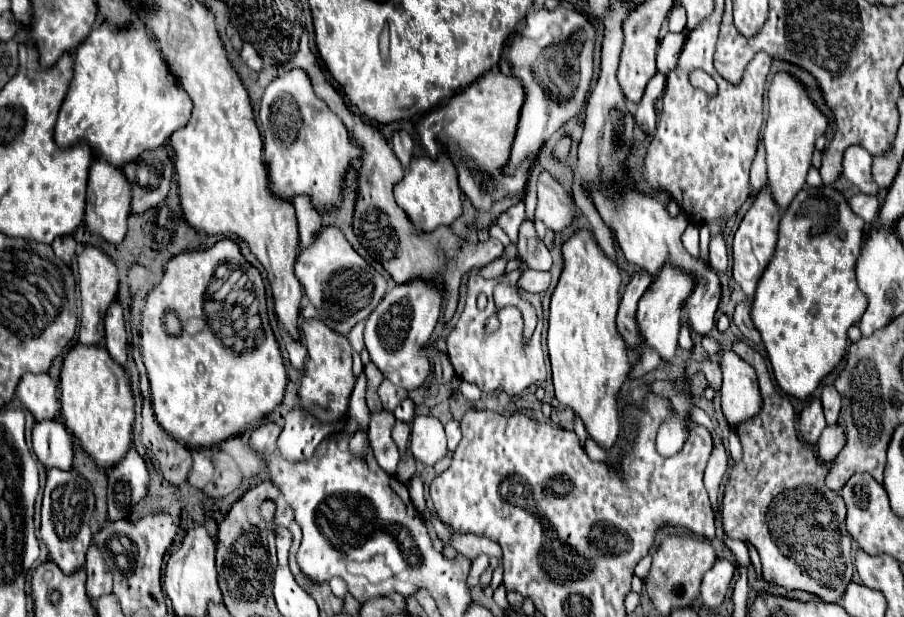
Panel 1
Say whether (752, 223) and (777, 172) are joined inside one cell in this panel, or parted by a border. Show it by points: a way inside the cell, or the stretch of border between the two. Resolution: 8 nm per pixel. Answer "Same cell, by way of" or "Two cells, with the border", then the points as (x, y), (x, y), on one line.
Two cells, with the border (766, 186), (767, 190), (770, 190), (770, 195), (773, 199), (773, 202), (775, 203), (775, 206), (778, 206), (779, 210), (782, 213)

